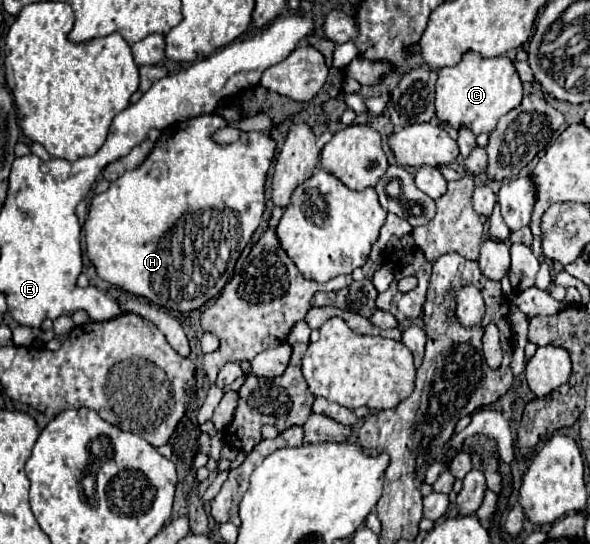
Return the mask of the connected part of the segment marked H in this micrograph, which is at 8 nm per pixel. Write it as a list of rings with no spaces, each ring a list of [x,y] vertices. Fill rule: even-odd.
[[[210,114],[166,128],[142,166],[124,172],[104,194],[92,198],[84,222],[86,252],[102,280],[116,284],[134,296],[144,296],[160,308],[178,312],[196,310],[220,294],[224,284],[232,278],[240,252],[262,222],[264,182],[276,148],[276,142],[264,132],[242,132],[236,142],[220,146],[212,136],[224,126],[226,120],[222,116]],[[132,206],[138,218],[132,218]],[[184,212],[188,212],[188,246],[184,244],[186,236],[178,234],[174,228]]]

